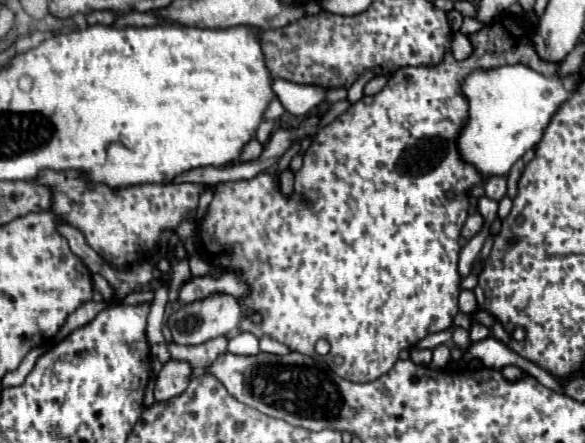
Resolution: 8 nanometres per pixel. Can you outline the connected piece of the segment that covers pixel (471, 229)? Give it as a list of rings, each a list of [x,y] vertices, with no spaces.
[[[476,212],[476,214],[472,214],[472,216],[468,216],[468,220],[466,220],[466,224],[464,224],[464,228],[462,228],[462,236],[464,238],[472,238],[472,236],[476,236],[478,232],[480,232],[480,228],[484,226],[484,218]]]

